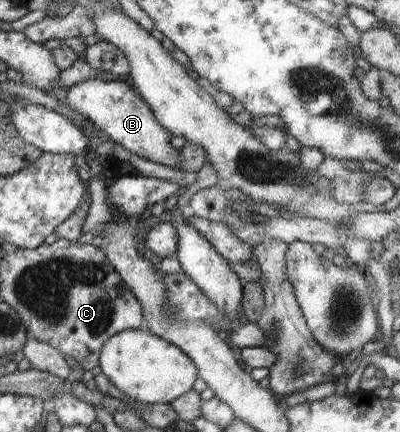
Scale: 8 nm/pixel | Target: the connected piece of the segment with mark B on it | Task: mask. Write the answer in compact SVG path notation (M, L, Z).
M98 78L82 81L68 89L64 103L88 118L102 133L108 134L112 142L132 154L165 166L178 168L180 165L180 150L170 144L171 133L156 121L154 112L140 98L128 79L102 81Z

